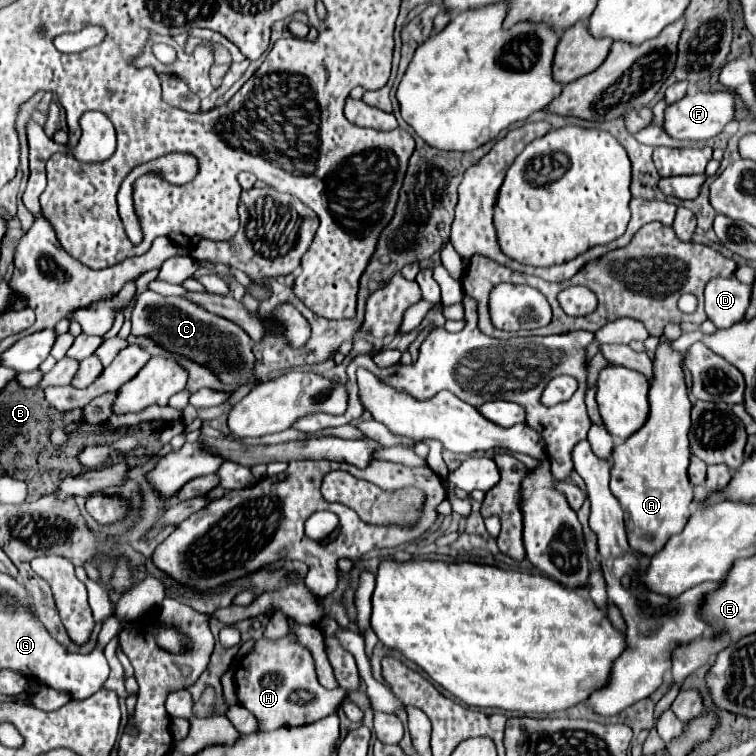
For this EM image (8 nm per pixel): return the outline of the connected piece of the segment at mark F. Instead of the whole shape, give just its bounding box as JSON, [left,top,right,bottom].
[663,92,733,142]

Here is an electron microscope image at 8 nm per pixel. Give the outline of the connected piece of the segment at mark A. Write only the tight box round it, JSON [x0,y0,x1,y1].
[611,342,693,556]

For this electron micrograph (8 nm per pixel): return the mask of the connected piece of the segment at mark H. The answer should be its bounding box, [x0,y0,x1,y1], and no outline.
[235,634,345,732]

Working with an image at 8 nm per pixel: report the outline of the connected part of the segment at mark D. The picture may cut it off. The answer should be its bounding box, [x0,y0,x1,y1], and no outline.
[705,278,751,328]

